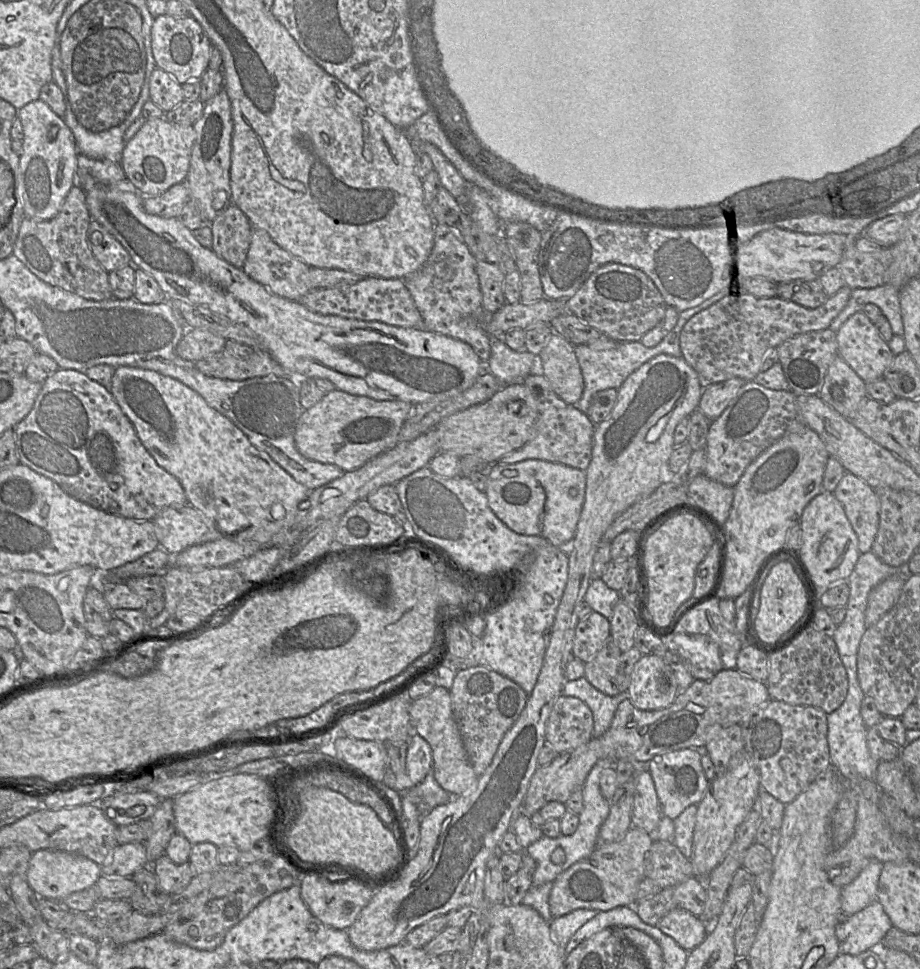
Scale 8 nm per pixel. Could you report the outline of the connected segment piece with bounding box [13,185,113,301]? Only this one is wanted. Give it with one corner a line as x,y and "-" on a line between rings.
79,185
69,190
60,211
48,220
24,217
13,248
13,254
44,282
73,292
83,298
102,301
113,297
108,272
92,254
87,231
92,220

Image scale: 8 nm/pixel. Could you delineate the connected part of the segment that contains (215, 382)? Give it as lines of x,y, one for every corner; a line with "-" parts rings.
189,368
188,377
180,376
183,384
200,394
207,404
231,420
248,438
250,443
259,451
266,452
281,468
283,468
295,481
301,483
309,490
319,488
345,473
334,464
324,464
309,460
301,455
295,445
294,435
298,420
305,411
300,403
299,380
296,383
289,376
277,377
267,375
246,380
234,381
206,376
200,371

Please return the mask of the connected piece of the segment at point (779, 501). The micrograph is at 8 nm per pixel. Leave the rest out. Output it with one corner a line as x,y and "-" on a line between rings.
809,427
802,433
788,434
759,455
744,471
733,487
734,498
729,516
719,529
723,539
722,564
715,598
735,599
748,586
761,561
771,552
786,544
788,530
800,524
805,507
822,491
825,467
830,454
819,435

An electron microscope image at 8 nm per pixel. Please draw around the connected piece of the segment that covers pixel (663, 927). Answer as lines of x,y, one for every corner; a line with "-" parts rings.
681,908
668,912
656,927
688,953
698,947
709,932
708,924

